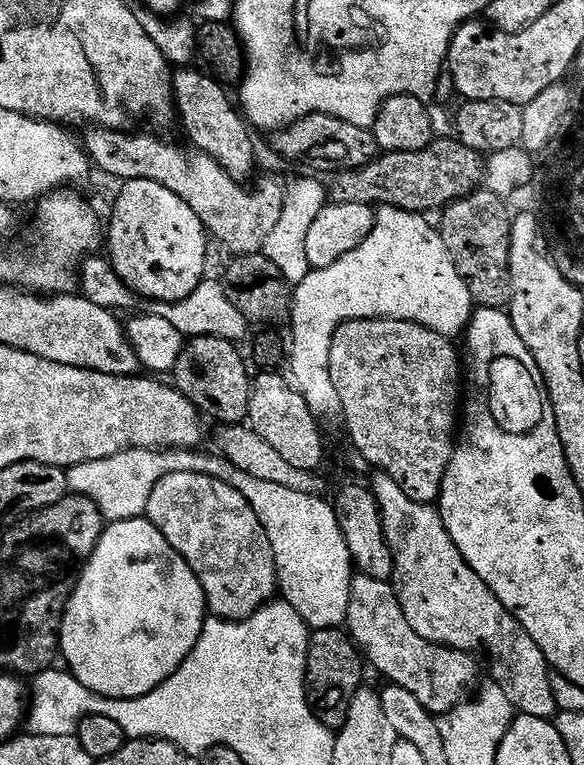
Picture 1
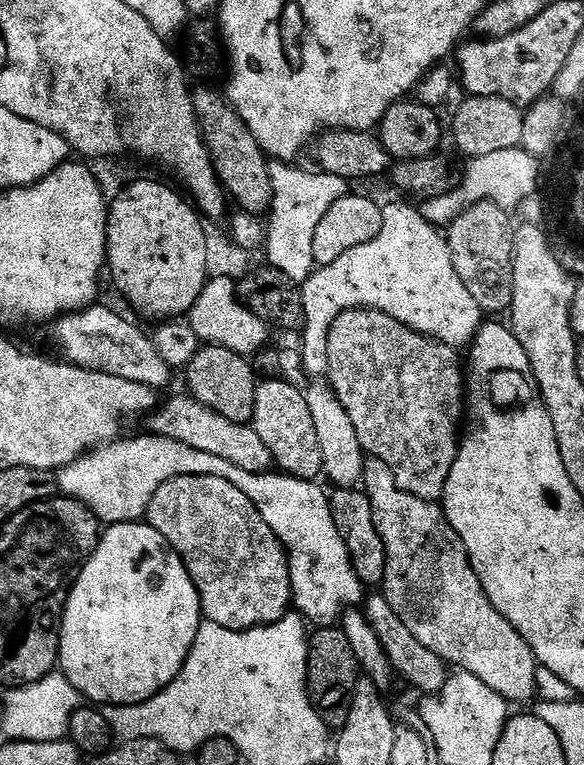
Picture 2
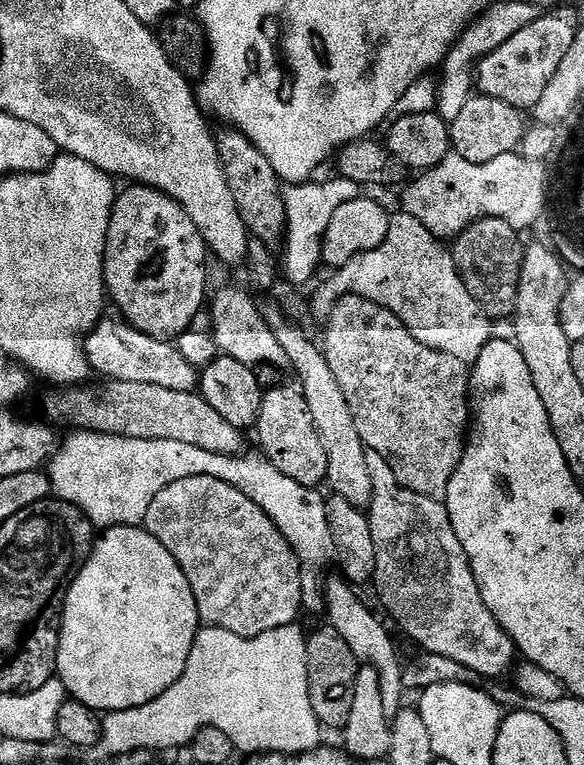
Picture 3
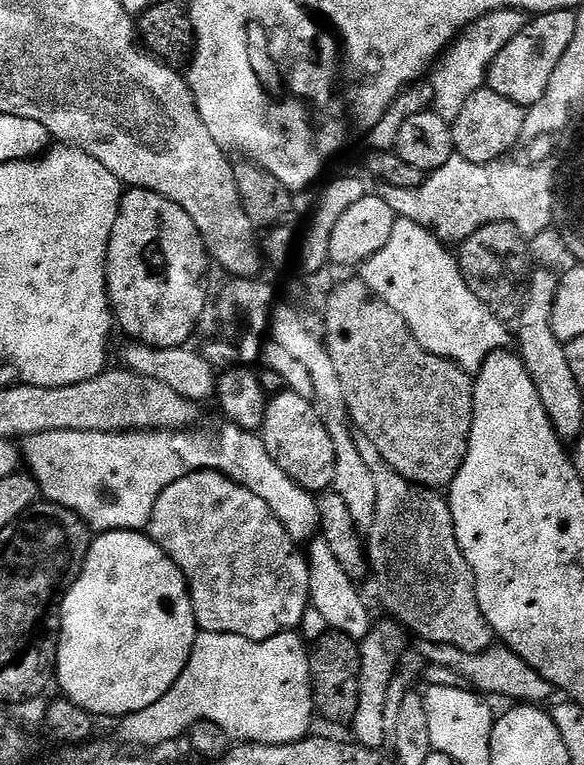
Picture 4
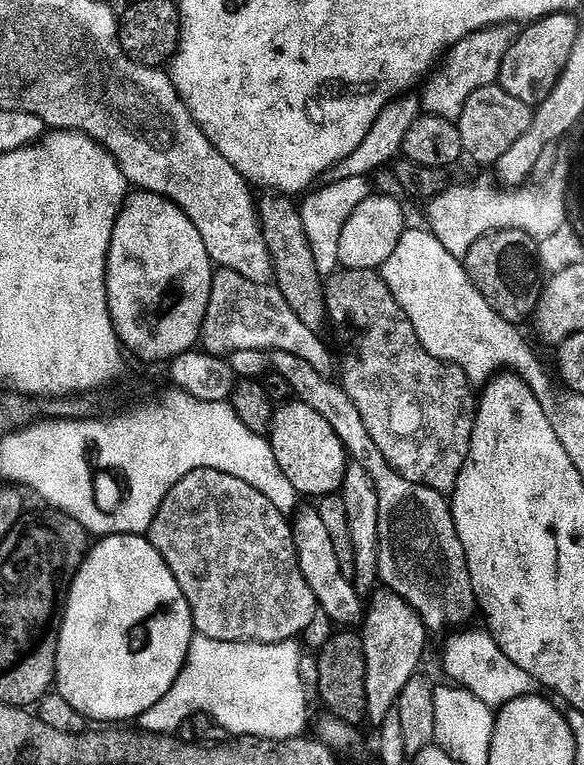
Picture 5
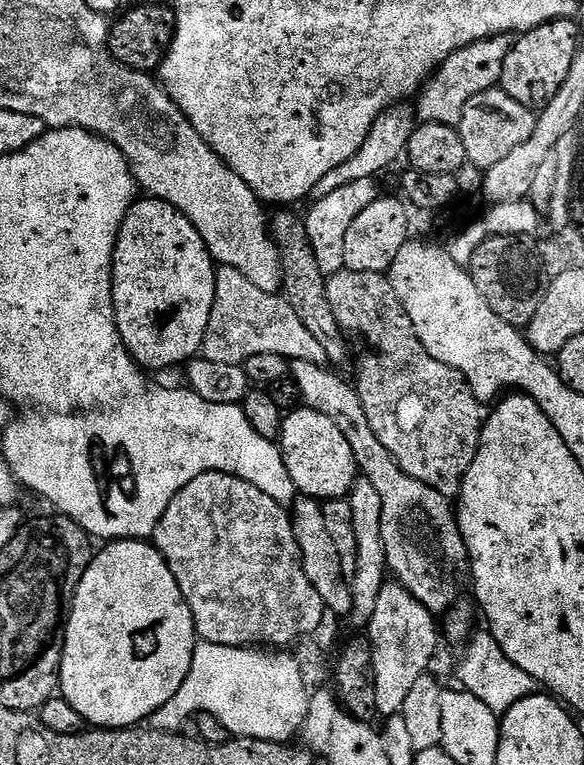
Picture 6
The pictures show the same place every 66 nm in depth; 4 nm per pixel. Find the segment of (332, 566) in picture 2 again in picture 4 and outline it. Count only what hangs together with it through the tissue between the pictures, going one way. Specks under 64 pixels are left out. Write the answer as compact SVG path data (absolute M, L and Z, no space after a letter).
M224 422L221 425L217 432L196 432L197 430L182 432L43 432L37 436L29 436L23 441L22 460L27 471L35 478L36 485L40 488L45 501L61 504L64 508L77 512L89 529L95 530L97 533L134 532L147 529L150 514L154 514L154 502L158 502L158 498L162 494L162 490L166 490L166 486L178 482L178 478L186 478L186 474L191 472L221 472L222 475L229 476L234 482L241 484L246 490L250 490L250 494L258 494L258 498L262 498L262 502L266 502L266 506L270 506L270 510L274 510L274 518L278 518L278 522L282 522L282 526L286 526L286 534L290 534L292 540L297 542L311 541L317 535L320 527L320 505L317 497L295 484L286 474L286 470L282 470L278 466L278 462L274 462L274 458L270 458L270 450L266 450L263 439L257 433L242 430L237 424Z

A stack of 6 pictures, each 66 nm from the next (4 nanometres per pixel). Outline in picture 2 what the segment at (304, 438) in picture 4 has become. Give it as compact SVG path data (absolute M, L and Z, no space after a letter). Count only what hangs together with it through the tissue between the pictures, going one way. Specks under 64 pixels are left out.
M284 378L257 383L254 398L252 429L266 442L270 449L273 465L283 475L299 480L315 481L323 473L322 449L318 447L318 434L314 431L314 417L306 402L304 392L287 384Z

